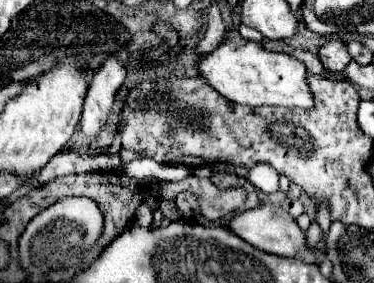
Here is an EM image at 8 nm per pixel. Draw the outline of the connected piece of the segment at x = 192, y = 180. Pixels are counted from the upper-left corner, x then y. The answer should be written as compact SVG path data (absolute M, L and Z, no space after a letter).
M187 176L181 182L167 182L165 186L175 188L171 198L175 198L175 194L181 190L193 192L197 196L201 214L211 222L223 218L225 214L229 214L231 210L239 208L245 202L245 190L243 188L231 188L231 190L219 192L217 188L213 188L213 184L209 180L199 180L195 176Z

